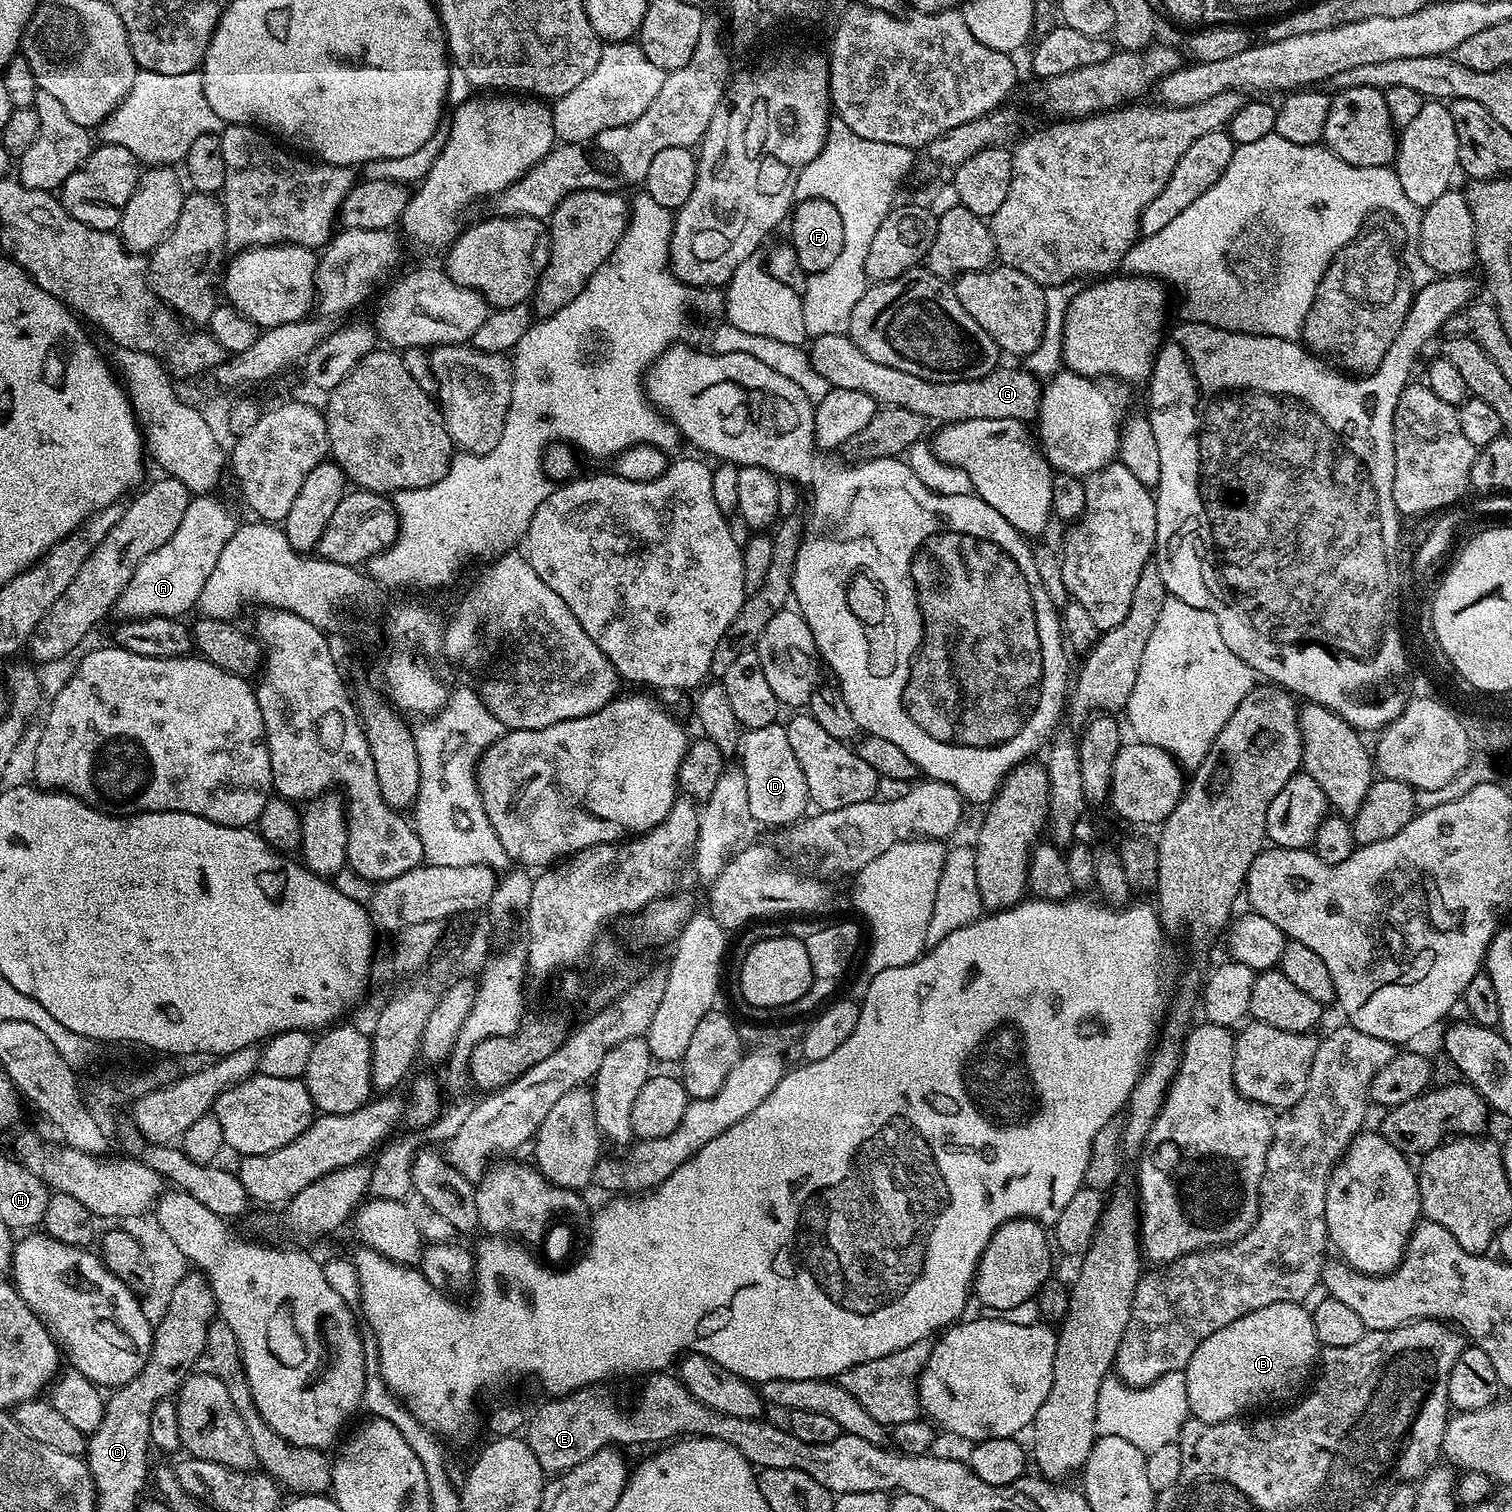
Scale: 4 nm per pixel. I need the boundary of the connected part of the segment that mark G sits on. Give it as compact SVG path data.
M824 334L815 337L811 344L812 348L807 349L808 363L823 383L870 394L877 405L886 408L914 410L914 414L924 417L925 421L937 420L940 426L974 418L1014 418L1032 422L1040 410L1041 381L1023 367L998 366L982 378L962 382L930 382L918 378L918 374L906 374L906 370L894 370L894 366L882 366L882 362L866 358L847 334Z

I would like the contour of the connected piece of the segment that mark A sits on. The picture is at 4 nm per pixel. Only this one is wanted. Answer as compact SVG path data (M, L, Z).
M209 494L207 496L193 495L188 509L182 518L182 523L178 525L178 530L174 530L174 535L170 537L170 542L165 542L163 546L158 546L154 554L146 554L142 562L138 562L138 570L134 570L134 578L126 582L126 590L118 598L114 609L117 617L125 620L141 620L147 616L171 616L173 618L183 617L183 612L195 609L200 602L200 595L206 586L207 579L214 571L214 566L218 563L218 556L225 549L226 542L230 541L238 525L238 519L219 500L219 495Z

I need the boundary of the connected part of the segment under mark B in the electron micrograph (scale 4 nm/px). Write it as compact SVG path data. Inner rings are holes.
M1294 1300L1274 1302L1240 1316L1238 1322L1222 1326L1222 1330L1214 1330L1194 1350L1183 1371L1189 1413L1197 1420L1213 1424L1255 1413L1260 1410L1255 1408L1263 1404L1283 1405L1291 1401L1309 1383L1322 1351L1314 1334L1311 1311L1304 1307Z

